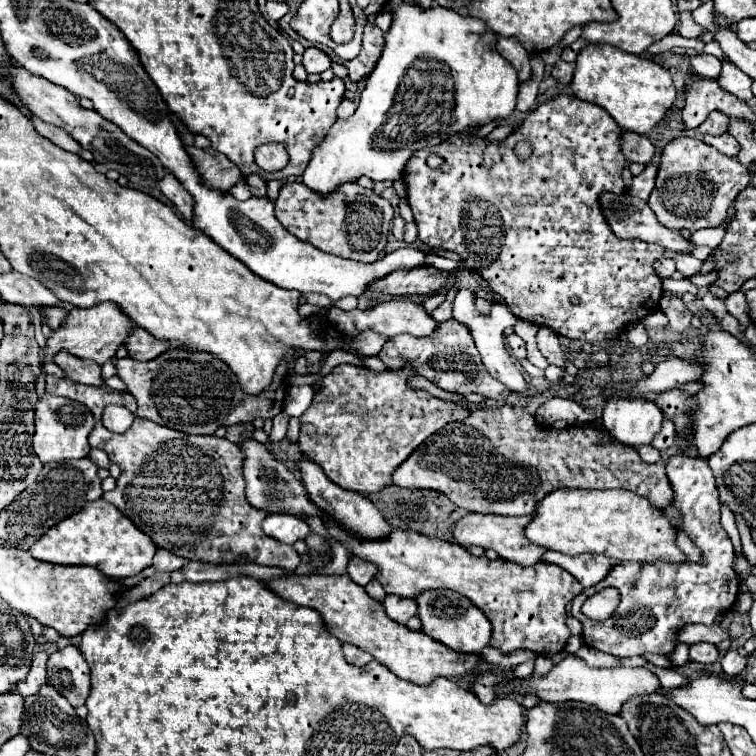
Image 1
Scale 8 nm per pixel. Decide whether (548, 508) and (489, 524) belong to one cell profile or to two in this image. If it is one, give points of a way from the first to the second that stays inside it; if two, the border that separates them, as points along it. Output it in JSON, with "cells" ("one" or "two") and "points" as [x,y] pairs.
{"cells":"two","points":[[533,514],[532,521],[525,529],[525,535],[529,541],[548,550]]}

